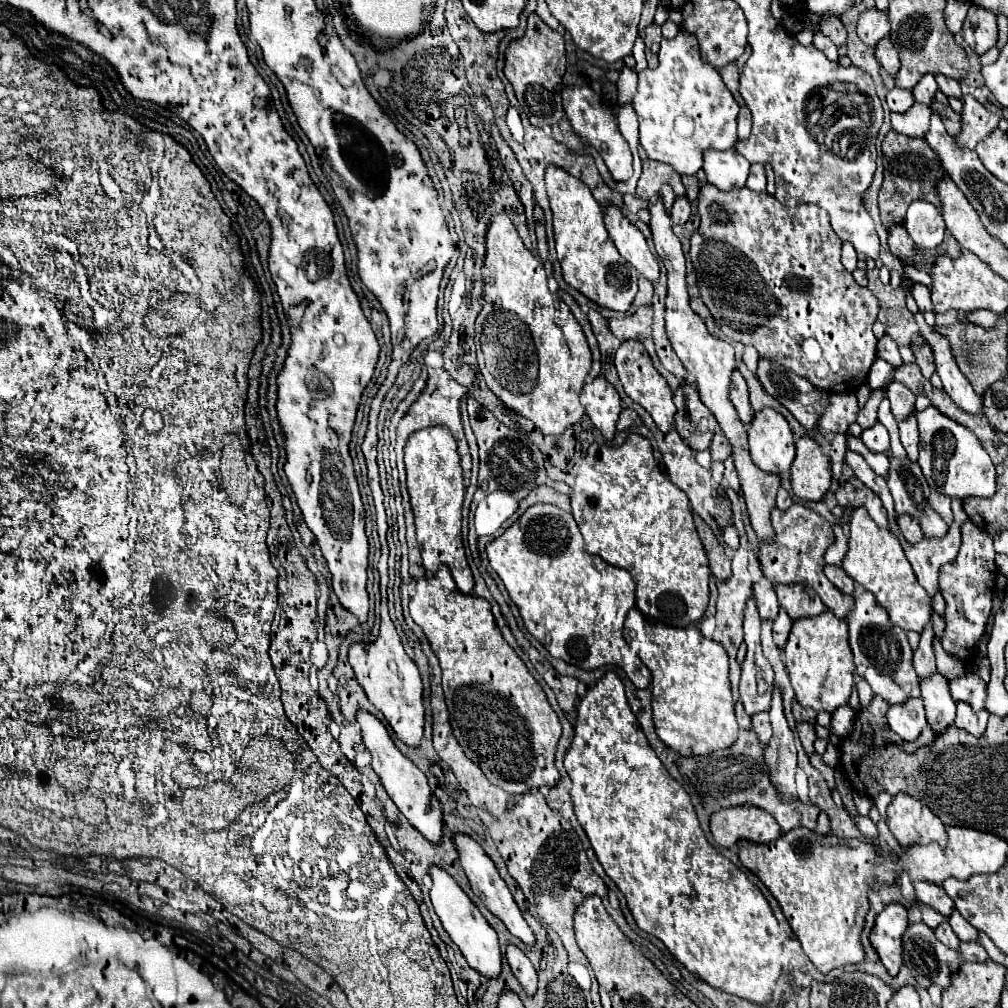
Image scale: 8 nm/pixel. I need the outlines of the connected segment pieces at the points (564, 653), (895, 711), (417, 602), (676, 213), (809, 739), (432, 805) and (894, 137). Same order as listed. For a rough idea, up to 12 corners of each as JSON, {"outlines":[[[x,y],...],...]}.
{"outlines":[[[536,503],[488,543],[528,633],[586,671],[618,665],[628,571],[586,553],[570,513]],[[920,699],[888,709],[886,721],[902,741],[916,741],[926,725]],[[448,567],[410,617],[466,757],[506,793],[554,787],[562,735],[482,597]],[[674,201],[672,223],[684,225],[690,219],[690,201]],[[798,723],[798,735],[808,755],[814,753],[816,731],[810,723]],[[358,711],[364,745],[388,797],[430,843],[444,815],[426,775],[386,727]],[[890,131],[878,195],[886,229],[916,199],[940,207],[944,167],[926,139]]]}

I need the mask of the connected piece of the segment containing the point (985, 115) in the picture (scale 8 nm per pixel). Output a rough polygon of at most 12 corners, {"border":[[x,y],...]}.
{"border":[[962,95],[962,129],[958,147],[974,149],[998,115],[982,107],[972,95]]}

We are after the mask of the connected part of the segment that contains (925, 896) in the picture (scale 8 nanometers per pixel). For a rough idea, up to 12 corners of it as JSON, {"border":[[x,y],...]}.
{"border":[[916,881],[922,903],[950,917],[954,903],[942,885]]}

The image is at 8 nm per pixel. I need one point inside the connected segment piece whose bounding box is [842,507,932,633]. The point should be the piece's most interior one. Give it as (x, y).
(874, 560)

